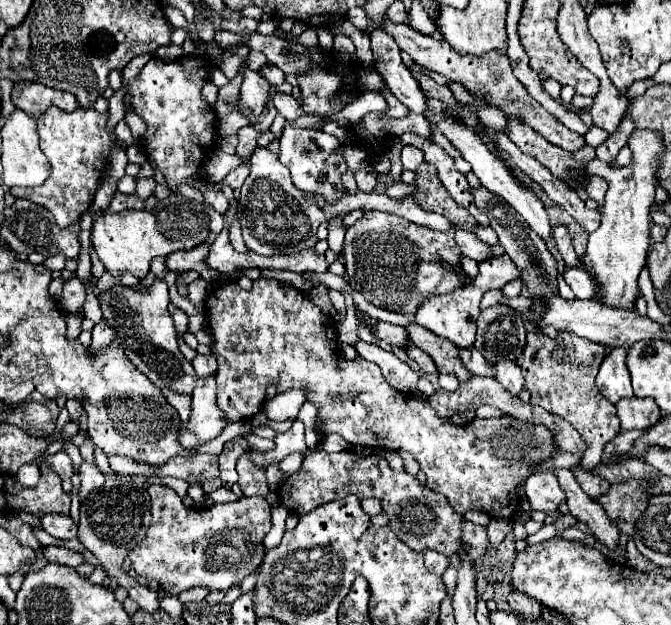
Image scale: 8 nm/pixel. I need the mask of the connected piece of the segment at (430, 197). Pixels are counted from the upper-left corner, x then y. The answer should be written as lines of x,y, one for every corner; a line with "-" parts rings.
422,163
416,169
416,181
418,191
414,193
414,197
418,197
418,203
428,209
428,211
436,211
444,217
448,217
448,221
452,221
454,225
470,231
476,225
476,219
462,209
460,205
456,205
456,201
452,201
452,197
448,197
448,191
440,185
440,179
436,177
436,171
432,169
432,165

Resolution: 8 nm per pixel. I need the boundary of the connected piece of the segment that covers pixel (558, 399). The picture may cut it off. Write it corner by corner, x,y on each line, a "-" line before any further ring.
540,329
528,331
528,341
524,347
524,359
520,363
526,389
530,391
530,405
544,407
548,413
558,415
572,423
582,437
588,441
588,453
584,455
580,467
594,469
600,463
604,445
616,437
620,431
620,421
616,417
616,407
604,399
596,389
594,379
598,367
606,355
606,347
568,331
558,331
556,339
546,337

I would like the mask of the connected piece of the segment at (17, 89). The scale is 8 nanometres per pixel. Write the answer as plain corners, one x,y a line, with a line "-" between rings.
20,81
12,87
12,103
20,109
24,109
32,117
40,117
48,107
58,105
64,111
76,111
78,99
72,93
50,89
42,83
28,83

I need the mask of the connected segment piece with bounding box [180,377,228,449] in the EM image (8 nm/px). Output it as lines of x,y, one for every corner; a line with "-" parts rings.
214,377
198,379
194,389
194,405
190,413
188,427
182,427
180,443
194,449
198,443
210,441
222,433
228,425
226,415
220,411
216,401
216,381

